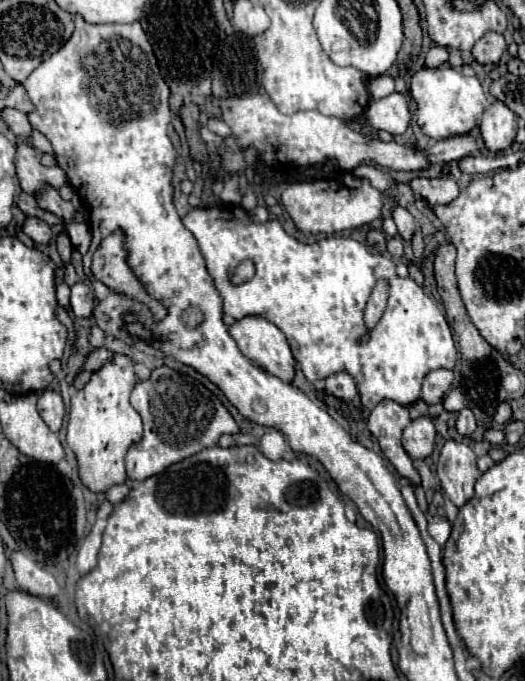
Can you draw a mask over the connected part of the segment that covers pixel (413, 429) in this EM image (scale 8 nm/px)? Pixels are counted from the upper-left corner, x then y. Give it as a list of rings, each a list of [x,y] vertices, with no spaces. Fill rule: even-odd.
[[[429,417],[413,419],[403,429],[403,449],[409,453],[411,459],[425,459],[431,455],[435,445],[435,427]]]

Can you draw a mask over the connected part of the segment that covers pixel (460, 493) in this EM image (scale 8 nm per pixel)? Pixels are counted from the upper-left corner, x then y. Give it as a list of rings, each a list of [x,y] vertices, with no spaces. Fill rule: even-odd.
[[[447,441],[437,463],[437,477],[443,495],[455,505],[463,507],[473,497],[473,485],[479,477],[477,455],[465,443]]]

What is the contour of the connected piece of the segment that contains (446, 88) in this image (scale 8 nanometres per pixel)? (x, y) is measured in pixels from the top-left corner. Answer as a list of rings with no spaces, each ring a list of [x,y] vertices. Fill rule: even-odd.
[[[421,67],[413,73],[409,93],[417,103],[415,121],[421,131],[433,139],[447,139],[453,135],[465,135],[481,123],[481,113],[487,105],[483,87],[477,77],[465,77],[453,67]]]

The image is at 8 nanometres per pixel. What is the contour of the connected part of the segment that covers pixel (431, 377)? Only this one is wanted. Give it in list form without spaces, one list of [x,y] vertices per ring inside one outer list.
[[[451,369],[431,371],[423,381],[421,399],[425,403],[439,403],[443,399],[443,395],[451,389],[451,383],[453,383],[453,371]]]

